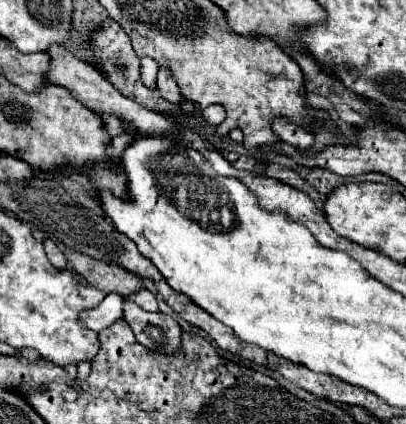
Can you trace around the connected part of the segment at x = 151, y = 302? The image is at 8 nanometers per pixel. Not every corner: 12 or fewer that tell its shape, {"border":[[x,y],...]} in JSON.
{"border":[[142,290],[130,300],[148,312],[158,312],[156,296]]}

